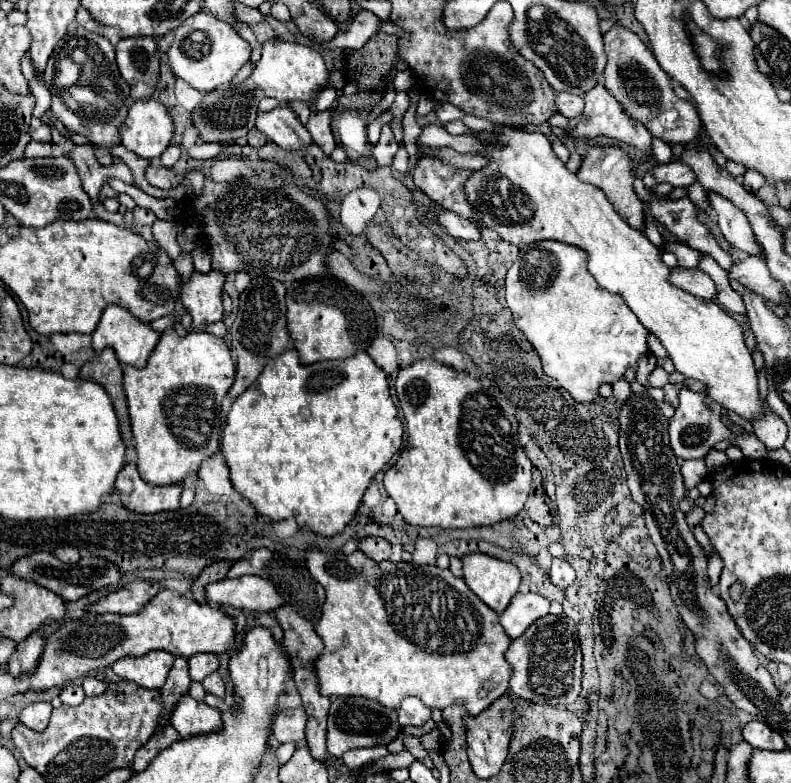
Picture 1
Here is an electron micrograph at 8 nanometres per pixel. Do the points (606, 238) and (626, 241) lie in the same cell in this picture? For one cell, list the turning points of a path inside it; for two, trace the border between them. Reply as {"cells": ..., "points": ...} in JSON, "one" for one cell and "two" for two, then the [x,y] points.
{"cells":"one","points":[[616,237]]}

